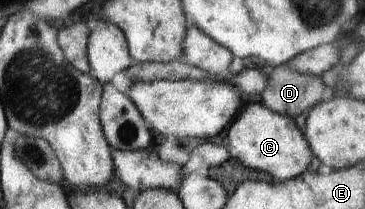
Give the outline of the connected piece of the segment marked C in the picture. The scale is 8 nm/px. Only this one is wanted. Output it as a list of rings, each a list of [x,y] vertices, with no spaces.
[[[256,100],[232,120],[227,138],[230,159],[248,168],[272,174],[275,182],[286,182],[300,176],[312,162],[313,152],[295,119],[272,112]]]

